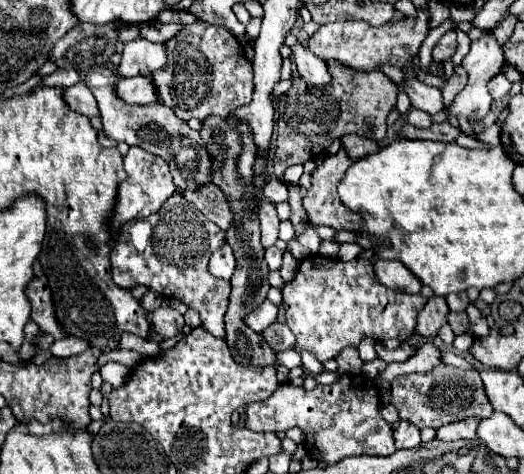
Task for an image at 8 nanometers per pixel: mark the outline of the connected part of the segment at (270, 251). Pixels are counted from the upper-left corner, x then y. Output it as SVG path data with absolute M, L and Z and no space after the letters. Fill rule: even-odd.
M268 247L264 259L266 259L270 271L278 271L280 265L282 265L282 249L278 249L278 247Z

